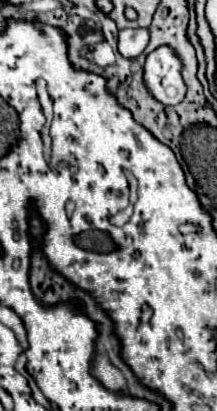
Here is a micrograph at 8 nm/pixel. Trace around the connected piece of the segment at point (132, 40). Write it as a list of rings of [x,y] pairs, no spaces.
[[[137,27],[137,29],[123,29],[119,33],[119,51],[127,59],[139,57],[149,43],[149,29]]]

